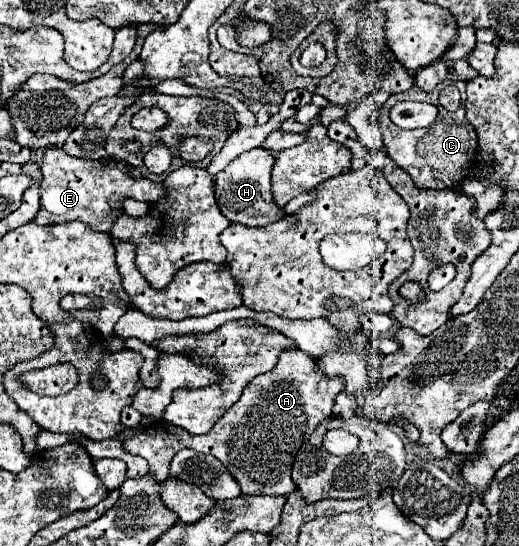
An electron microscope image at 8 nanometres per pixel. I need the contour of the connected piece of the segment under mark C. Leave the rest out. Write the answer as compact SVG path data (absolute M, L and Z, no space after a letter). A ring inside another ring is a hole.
M456 81L454 85L462 91L462 107L456 113L448 113L444 107L438 105L438 93L436 91L432 91L432 95L430 95L430 93L426 93L426 91L422 91L420 87L414 85L412 89L408 89L404 93L390 95L390 99L380 107L380 111L376 115L376 125L382 131L384 149L386 149L388 157L394 159L394 163L400 169L410 173L414 183L418 187L422 187L422 189L450 189L450 187L456 187L458 183L462 183L464 177L466 177L468 167L474 161L474 153L478 149L476 131L470 125L470 121L466 119L466 111L464 111L464 101L466 101L464 89L466 89L466 83ZM398 101L424 101L424 103L432 103L432 105L438 107L438 117L436 117L436 121L428 129L414 129L414 131L400 129L388 117L390 109Z

